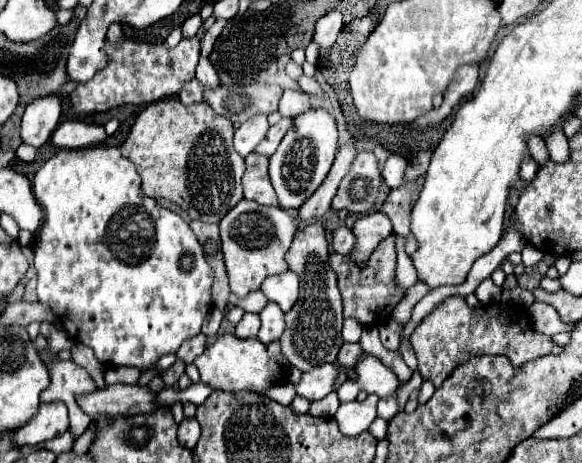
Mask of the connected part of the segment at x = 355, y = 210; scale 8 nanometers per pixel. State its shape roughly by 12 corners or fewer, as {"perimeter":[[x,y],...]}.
{"perimeter":[[373,152],[357,154],[333,210],[365,214],[379,194]]}

